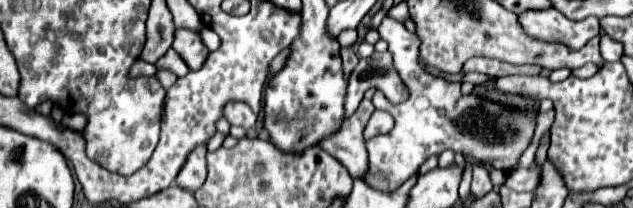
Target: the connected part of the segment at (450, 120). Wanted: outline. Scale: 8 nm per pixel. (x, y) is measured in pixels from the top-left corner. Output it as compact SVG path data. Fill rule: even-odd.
M383 18L377 30L381 38L389 42L393 64L401 72L401 78L409 90L409 98L401 104L391 104L383 92L375 92L373 106L377 110L389 112L395 118L395 126L391 132L375 136L367 142L371 164L365 174L365 182L379 192L395 192L431 154L441 154L449 148L467 154L485 166L493 166L503 172L513 170L517 166L517 158L533 138L535 116L529 112L509 110L507 106L487 102L473 94L463 96L459 82L447 82L423 72L413 58L413 48L419 48L421 42L401 22Z

